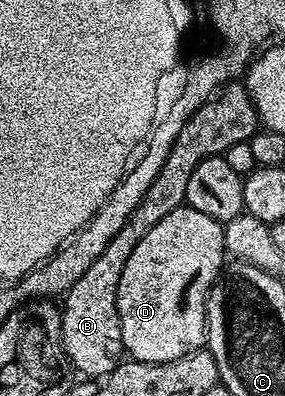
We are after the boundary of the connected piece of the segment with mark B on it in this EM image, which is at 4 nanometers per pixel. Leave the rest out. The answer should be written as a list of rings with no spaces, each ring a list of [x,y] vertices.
[[[237,80],[214,94],[185,121],[179,136],[175,136],[175,144],[171,144],[167,160],[163,160],[163,168],[159,168],[159,176],[155,176],[151,188],[147,188],[135,212],[131,212],[123,228],[111,236],[107,248],[95,256],[95,264],[91,264],[91,268],[87,268],[87,272],[83,272],[83,276],[79,276],[79,280],[75,280],[75,284],[71,284],[71,288],[63,295],[61,331],[69,363],[78,375],[86,374],[89,378],[101,380],[122,361],[125,345],[119,328],[117,285],[135,244],[139,244],[139,240],[143,240],[143,236],[147,236],[147,232],[151,232],[151,228],[155,228],[163,216],[171,216],[171,212],[185,205],[191,172],[195,172],[203,160],[224,155],[225,150],[235,144],[249,142],[258,130],[255,104],[248,90]]]

